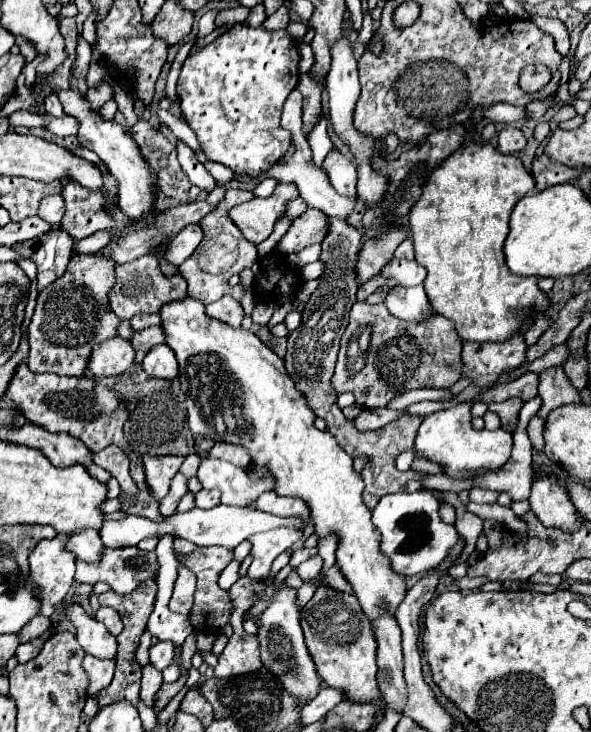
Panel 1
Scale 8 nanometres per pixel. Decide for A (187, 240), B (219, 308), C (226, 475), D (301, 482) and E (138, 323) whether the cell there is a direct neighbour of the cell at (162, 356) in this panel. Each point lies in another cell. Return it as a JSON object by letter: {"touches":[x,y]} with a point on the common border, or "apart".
{"A":"apart","B":"apart","C":"apart","D":{"touches":[175,357]},"E":"apart"}

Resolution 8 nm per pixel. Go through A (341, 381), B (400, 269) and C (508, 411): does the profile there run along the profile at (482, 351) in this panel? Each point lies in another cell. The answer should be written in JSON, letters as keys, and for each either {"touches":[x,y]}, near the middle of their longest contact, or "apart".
{"A":{"touches":[462,360]},"B":"apart","C":"apart"}

